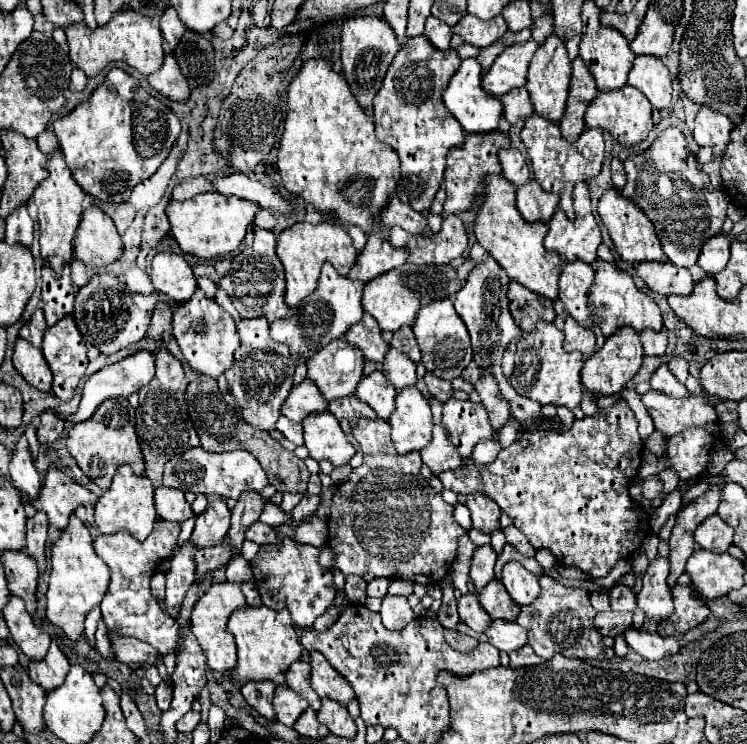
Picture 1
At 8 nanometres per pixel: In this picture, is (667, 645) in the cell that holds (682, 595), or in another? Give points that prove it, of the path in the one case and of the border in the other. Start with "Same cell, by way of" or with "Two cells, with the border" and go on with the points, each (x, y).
Two cells, with the border (658, 632), (664, 638), (677, 636), (678, 634), (687, 634), (701, 626), (711, 616)

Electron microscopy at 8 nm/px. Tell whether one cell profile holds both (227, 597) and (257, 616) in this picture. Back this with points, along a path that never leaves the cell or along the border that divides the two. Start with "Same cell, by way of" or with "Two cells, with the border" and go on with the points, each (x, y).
Two cells, with the border (231, 668), (236, 665), (237, 650), (234, 637), (226, 630), (227, 623), (231, 613), (239, 610), (241, 607), (245, 607), (246, 604)

